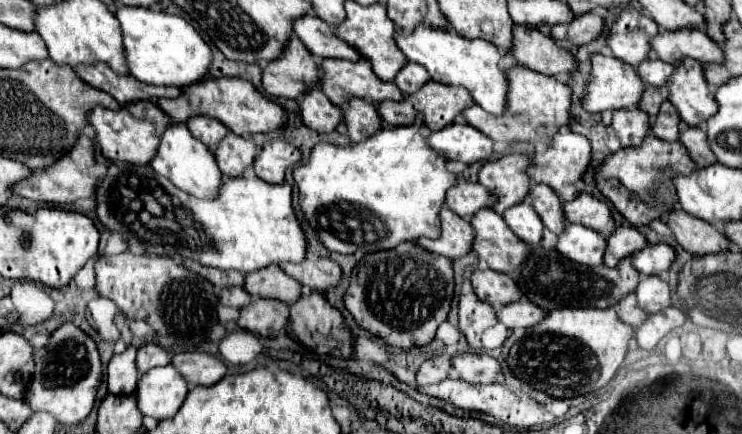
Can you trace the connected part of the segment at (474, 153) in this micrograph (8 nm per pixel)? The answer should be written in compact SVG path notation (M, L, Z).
M453 122L449 128L429 134L427 142L449 160L461 160L465 164L475 164L489 160L493 156L493 140L481 134L467 122Z

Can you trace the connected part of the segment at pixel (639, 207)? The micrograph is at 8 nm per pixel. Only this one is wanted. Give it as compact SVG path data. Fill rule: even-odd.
M649 134L643 146L621 148L611 154L597 170L597 186L633 226L647 226L653 220L661 220L677 204L673 178L689 176L695 170L697 166L681 142L665 142ZM649 192L653 192L653 196L649 196Z

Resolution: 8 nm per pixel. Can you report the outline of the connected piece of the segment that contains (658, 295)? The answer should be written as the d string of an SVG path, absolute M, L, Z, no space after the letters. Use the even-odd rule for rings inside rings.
M641 276L641 282L639 282L635 294L639 298L639 306L647 314L657 314L673 304L669 284L665 280L661 280L659 276Z

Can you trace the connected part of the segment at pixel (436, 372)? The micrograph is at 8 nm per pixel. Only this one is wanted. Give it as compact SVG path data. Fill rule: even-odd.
M435 356L427 360L419 372L417 372L417 382L419 384L439 384L441 380L449 378L449 368L451 368L451 358L449 356Z

